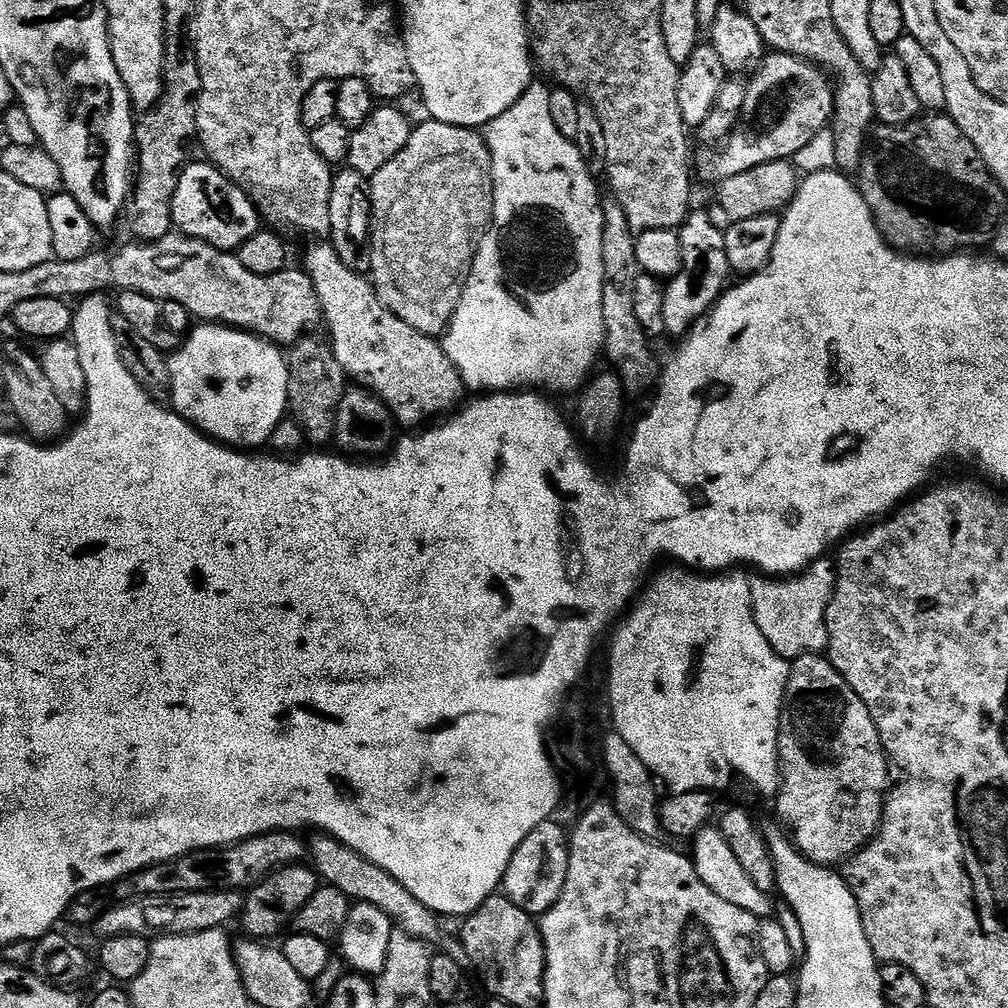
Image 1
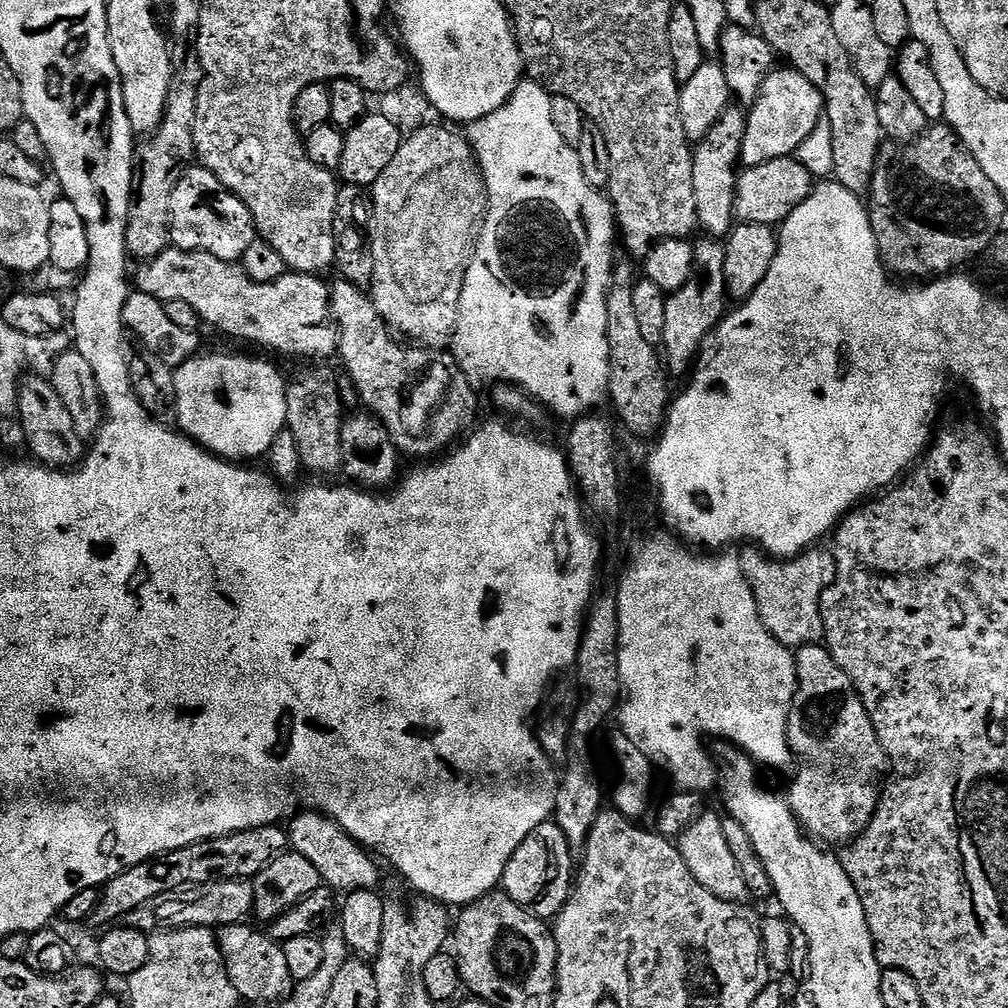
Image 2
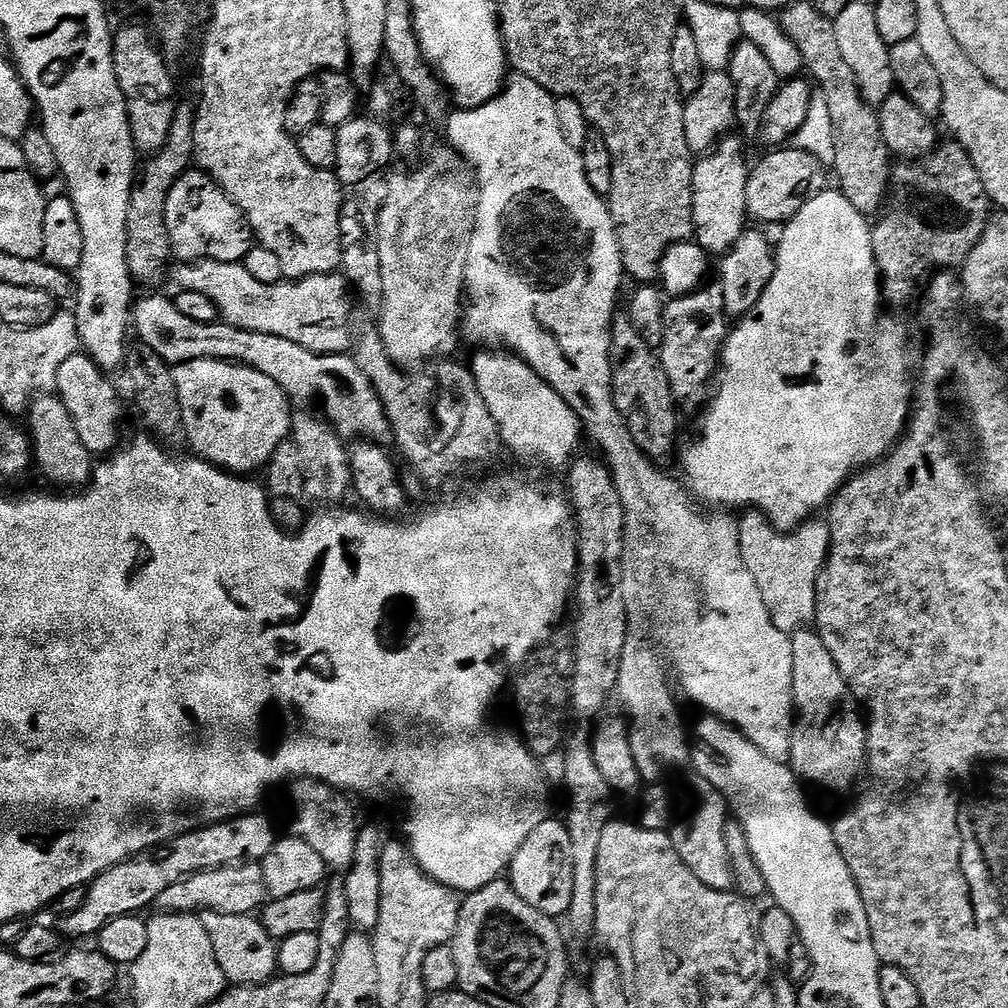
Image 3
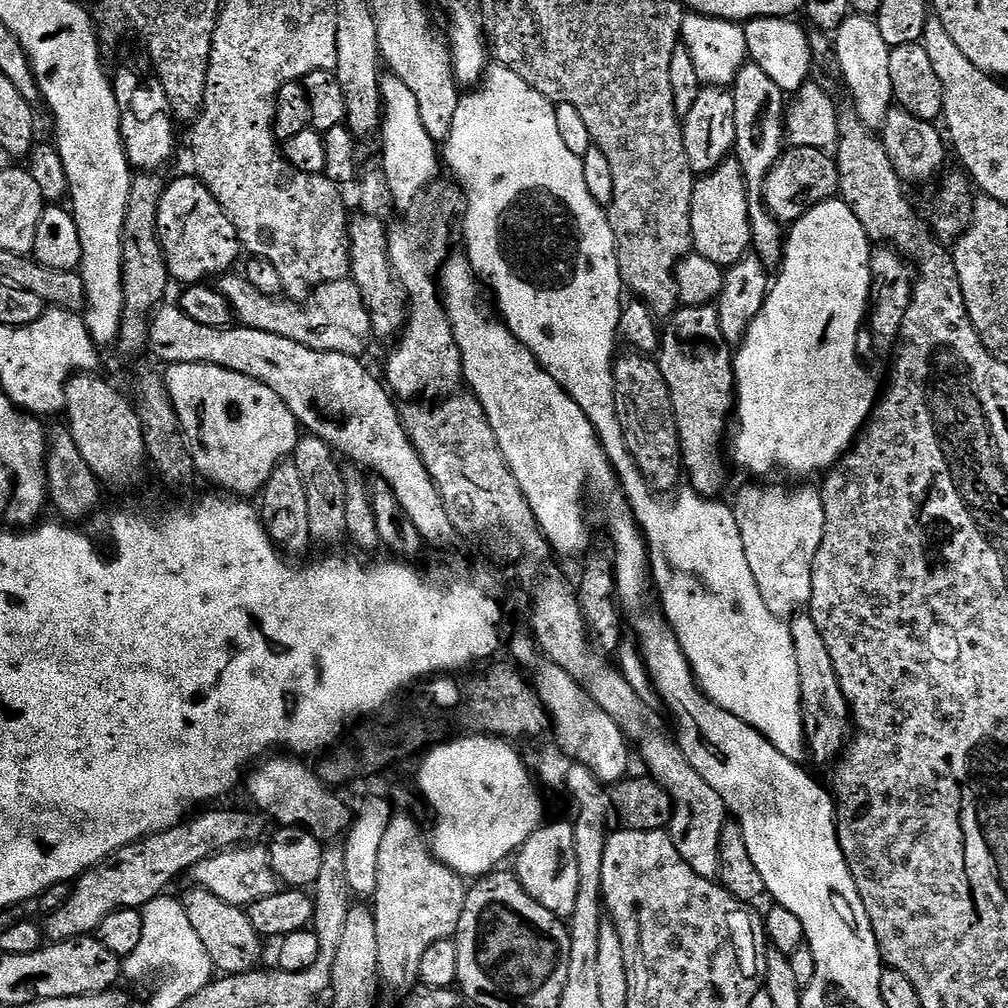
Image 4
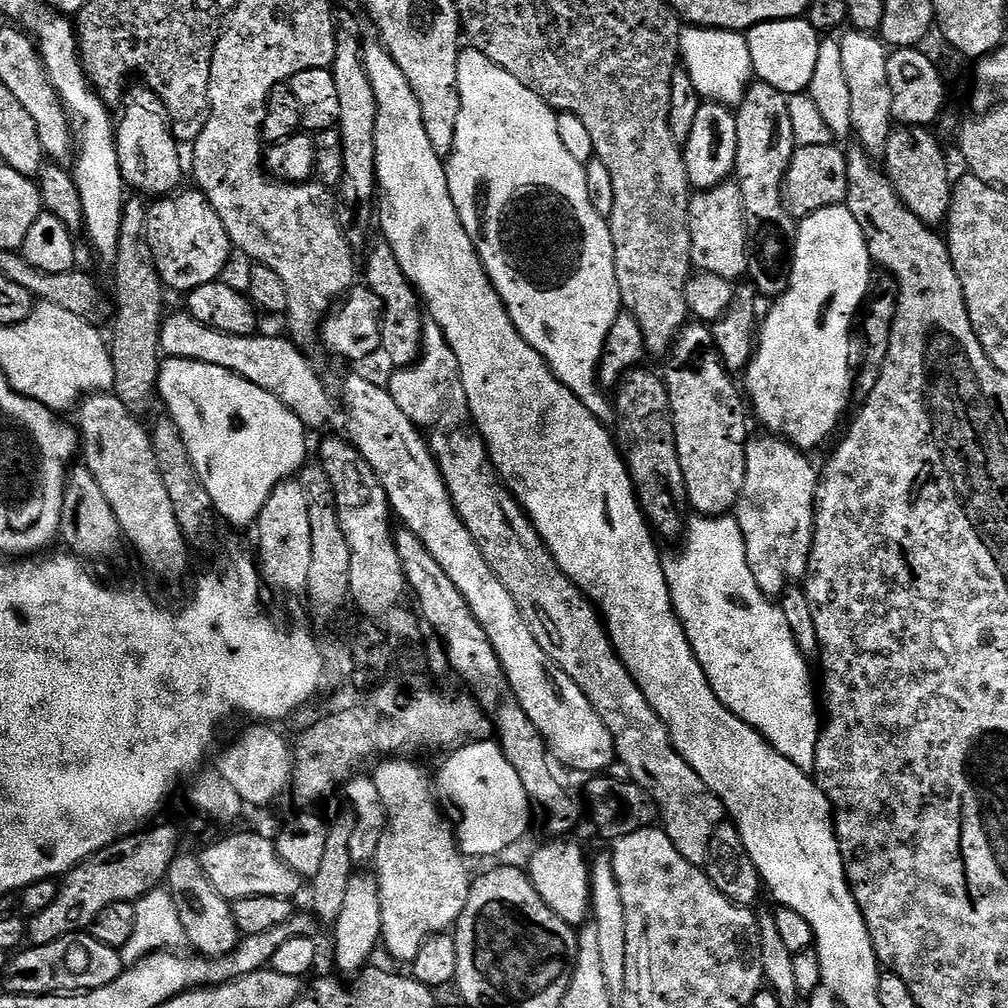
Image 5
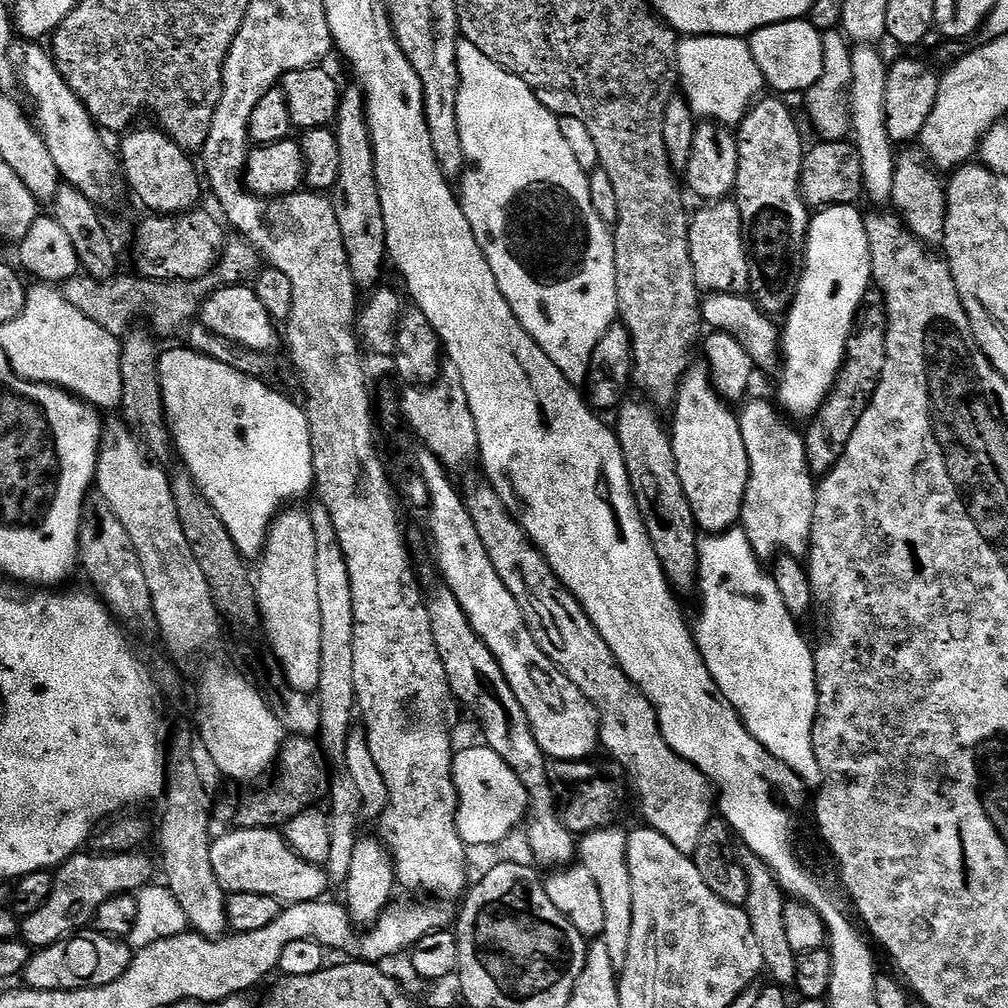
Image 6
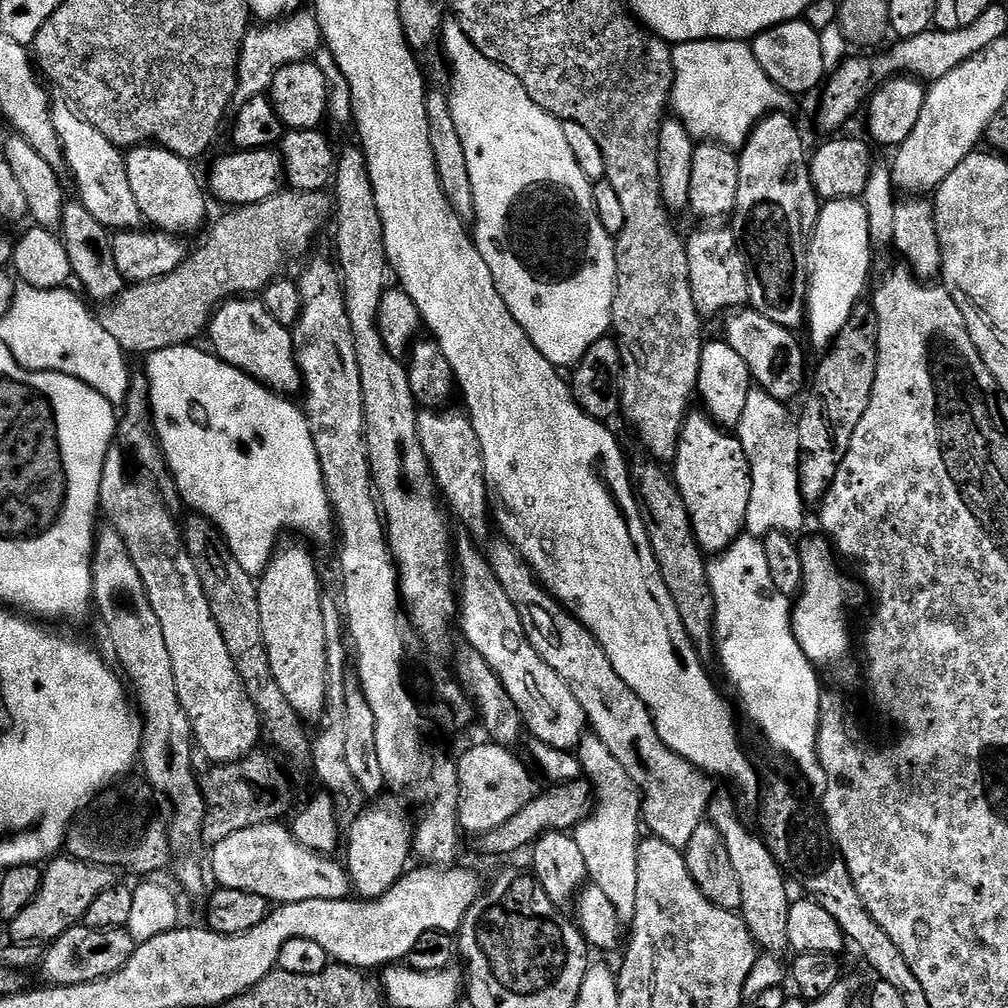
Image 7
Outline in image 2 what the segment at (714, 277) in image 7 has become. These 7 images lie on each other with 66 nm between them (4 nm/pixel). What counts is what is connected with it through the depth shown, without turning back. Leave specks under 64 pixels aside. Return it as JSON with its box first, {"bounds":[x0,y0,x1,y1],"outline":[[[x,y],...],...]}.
{"bounds":[692,106,747,238],"outline":[[[730,106],[718,118],[718,122],[710,126],[710,134],[706,134],[706,138],[702,138],[695,145],[692,154],[696,222],[701,229],[705,228],[708,231],[705,233],[712,238],[727,237],[734,227],[737,168],[740,164],[740,150],[742,138],[746,134],[747,121],[743,107]]]}

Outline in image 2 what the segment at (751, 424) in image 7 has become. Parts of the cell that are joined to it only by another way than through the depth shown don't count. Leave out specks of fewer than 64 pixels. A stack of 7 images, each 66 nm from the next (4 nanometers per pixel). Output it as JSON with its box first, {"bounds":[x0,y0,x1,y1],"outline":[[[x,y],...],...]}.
{"bounds":[738,546,836,650],"outline":[[[744,546],[738,552],[745,578],[758,602],[762,626],[778,642],[797,650],[804,644],[815,644],[823,637],[824,627],[820,617],[820,599],[836,573],[836,560],[831,551],[813,546],[798,556],[773,558],[759,547]]]}

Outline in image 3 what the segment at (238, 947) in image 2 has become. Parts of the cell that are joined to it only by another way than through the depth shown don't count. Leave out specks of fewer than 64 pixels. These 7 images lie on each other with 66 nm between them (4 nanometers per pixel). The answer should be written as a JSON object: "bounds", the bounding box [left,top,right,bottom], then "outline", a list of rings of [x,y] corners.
{"bounds":[199,912,277,985],"outline":[[[201,912],[199,918],[202,930],[206,930],[210,946],[214,948],[214,958],[218,958],[218,966],[222,966],[222,974],[229,985],[266,984],[277,975],[277,941],[266,934],[255,915],[223,916],[217,912]]]}

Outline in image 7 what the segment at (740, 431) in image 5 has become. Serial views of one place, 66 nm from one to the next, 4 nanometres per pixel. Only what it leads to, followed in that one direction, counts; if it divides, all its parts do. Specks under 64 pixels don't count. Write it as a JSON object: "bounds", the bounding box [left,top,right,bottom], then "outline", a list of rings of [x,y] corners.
{"bounds":[674,410,752,554],"outline":[[[703,410],[689,411],[680,431],[680,444],[676,447],[674,479],[682,494],[682,502],[686,502],[686,510],[692,519],[694,534],[698,538],[701,550],[705,554],[719,554],[729,548],[745,531],[744,519],[746,506],[750,506],[750,486],[752,485],[752,471],[748,465],[746,450],[742,450],[739,435],[721,428]]]}

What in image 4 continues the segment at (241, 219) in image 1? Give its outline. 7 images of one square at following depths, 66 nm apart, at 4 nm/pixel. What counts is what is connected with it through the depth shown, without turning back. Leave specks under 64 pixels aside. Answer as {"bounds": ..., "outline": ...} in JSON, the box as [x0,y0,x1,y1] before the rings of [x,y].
{"bounds":[158,174,242,286],"outline":[[[192,174],[180,176],[165,187],[158,206],[158,238],[166,258],[168,275],[180,286],[208,282],[231,273],[236,259],[242,256],[234,222],[226,210],[222,210],[214,194],[210,194],[205,184]]]}

